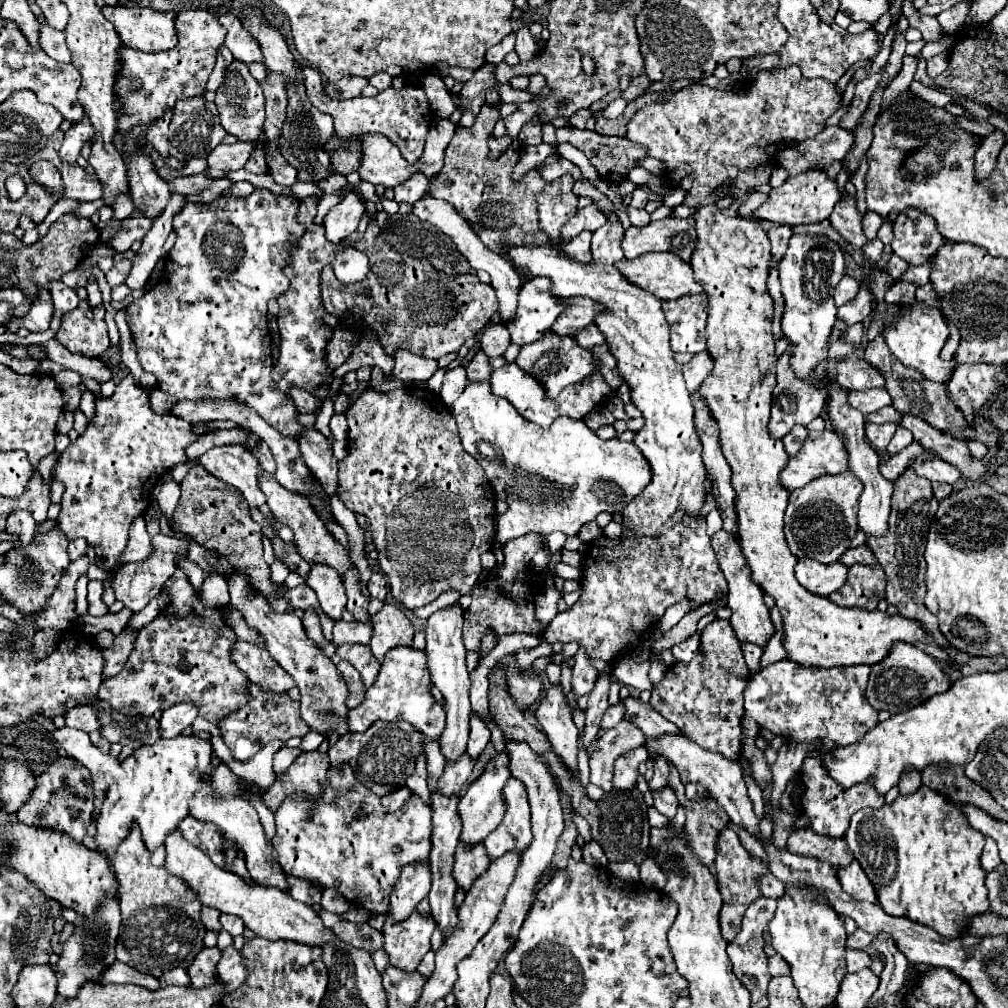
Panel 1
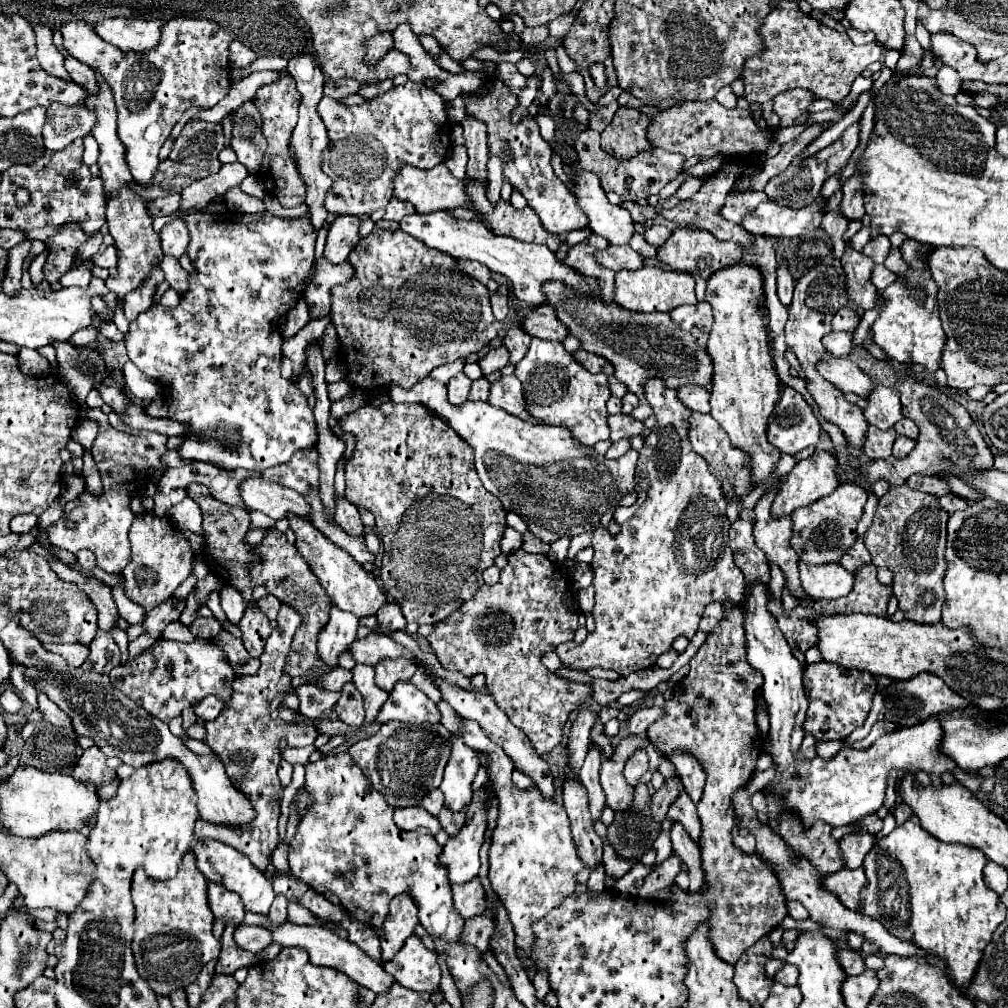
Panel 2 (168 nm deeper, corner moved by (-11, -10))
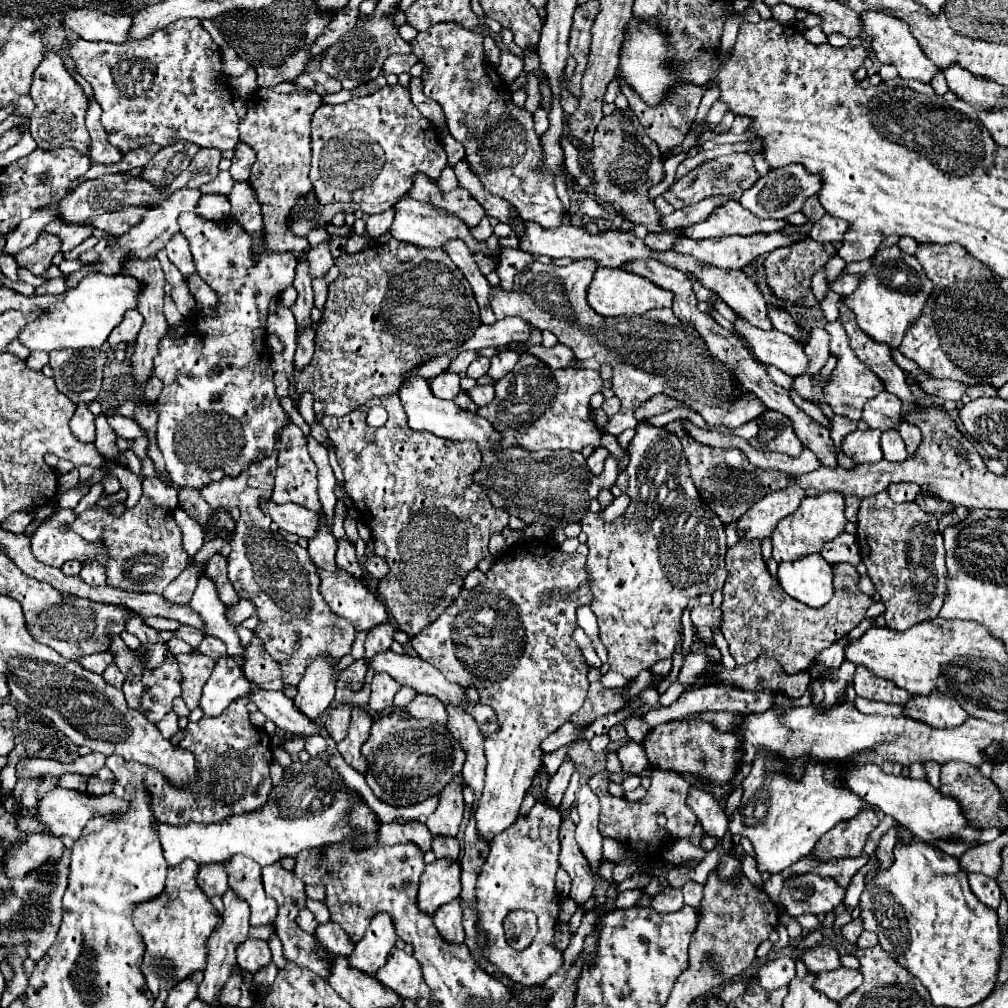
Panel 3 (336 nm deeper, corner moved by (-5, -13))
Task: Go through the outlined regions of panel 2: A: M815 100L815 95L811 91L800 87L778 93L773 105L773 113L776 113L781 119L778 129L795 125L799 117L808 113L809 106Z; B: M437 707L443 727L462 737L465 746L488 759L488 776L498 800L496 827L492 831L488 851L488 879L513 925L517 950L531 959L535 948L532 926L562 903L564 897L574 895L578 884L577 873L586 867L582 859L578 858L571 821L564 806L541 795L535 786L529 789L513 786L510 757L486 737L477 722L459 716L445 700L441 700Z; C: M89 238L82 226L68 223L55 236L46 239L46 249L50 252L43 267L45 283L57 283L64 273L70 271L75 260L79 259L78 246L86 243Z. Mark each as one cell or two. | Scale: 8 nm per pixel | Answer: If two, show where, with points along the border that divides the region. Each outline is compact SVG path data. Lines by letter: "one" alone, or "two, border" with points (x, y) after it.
A: one
B: one
C: one

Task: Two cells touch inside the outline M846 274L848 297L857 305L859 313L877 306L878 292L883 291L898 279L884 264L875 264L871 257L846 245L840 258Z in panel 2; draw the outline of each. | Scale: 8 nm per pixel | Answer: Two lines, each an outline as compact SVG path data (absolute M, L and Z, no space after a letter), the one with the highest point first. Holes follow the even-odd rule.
M846 245L845 252L840 258L846 274L846 289L848 297L857 305L859 313L877 306L878 289L872 282L872 271L875 261L864 253L855 251Z
M876 264L872 271L872 282L877 287L878 292L883 291L898 279L898 274L893 273L884 264Z

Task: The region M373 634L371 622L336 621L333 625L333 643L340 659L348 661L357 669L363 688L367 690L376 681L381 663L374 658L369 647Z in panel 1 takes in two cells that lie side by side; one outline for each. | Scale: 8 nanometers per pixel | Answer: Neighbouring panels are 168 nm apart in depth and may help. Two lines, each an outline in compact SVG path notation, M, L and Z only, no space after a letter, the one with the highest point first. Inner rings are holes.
M336 621L333 625L333 643L335 646L345 644L359 644L369 646L373 634L371 622L363 621Z
M345 644L337 646L336 654L340 656L340 659L348 661L350 665L357 669L364 690L367 690L374 684L379 675L381 663L374 658L369 646Z

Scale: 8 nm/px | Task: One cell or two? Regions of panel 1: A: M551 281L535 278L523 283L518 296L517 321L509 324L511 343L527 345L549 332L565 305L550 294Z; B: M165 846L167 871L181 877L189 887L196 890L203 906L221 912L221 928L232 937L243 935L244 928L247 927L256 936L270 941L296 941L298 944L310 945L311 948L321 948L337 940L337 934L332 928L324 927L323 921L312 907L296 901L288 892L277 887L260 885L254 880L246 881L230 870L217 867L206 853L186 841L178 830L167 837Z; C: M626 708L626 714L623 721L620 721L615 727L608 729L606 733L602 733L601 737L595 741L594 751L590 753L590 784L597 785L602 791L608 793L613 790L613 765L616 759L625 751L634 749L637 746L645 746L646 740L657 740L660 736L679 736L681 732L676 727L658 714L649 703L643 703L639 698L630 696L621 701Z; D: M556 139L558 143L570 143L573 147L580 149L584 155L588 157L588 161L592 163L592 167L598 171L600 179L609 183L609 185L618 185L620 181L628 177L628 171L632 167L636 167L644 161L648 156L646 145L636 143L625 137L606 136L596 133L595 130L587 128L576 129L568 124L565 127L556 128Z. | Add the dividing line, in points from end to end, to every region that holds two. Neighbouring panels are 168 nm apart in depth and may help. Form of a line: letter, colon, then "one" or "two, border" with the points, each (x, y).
A: one
B: two, border (221, 914), (229, 913), (237, 916), (246, 926)
C: two, border (623, 719), (632, 721), (647, 739)
D: one

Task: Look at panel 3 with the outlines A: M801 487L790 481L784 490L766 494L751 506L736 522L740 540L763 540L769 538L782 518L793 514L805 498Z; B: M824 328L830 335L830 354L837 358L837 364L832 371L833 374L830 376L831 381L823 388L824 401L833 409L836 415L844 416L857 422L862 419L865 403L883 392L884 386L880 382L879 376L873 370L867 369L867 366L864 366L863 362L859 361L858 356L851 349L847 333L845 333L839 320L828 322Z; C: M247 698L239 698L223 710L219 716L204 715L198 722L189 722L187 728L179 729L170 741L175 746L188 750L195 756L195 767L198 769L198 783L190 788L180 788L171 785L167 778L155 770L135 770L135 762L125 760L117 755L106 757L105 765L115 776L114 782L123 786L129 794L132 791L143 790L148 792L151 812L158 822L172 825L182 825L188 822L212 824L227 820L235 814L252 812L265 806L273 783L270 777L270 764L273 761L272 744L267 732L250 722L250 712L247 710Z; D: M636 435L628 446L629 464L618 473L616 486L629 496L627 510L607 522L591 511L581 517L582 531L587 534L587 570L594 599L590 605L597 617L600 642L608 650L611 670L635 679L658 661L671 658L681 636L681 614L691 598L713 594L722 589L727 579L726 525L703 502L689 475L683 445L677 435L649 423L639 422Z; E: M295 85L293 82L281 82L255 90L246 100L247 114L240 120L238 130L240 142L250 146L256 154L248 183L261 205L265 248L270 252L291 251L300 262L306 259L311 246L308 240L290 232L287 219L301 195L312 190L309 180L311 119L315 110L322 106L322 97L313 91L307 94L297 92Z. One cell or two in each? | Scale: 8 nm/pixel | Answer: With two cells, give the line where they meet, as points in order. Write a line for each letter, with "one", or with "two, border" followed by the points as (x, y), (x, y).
A: one
B: one
C: one
D: one
E: one

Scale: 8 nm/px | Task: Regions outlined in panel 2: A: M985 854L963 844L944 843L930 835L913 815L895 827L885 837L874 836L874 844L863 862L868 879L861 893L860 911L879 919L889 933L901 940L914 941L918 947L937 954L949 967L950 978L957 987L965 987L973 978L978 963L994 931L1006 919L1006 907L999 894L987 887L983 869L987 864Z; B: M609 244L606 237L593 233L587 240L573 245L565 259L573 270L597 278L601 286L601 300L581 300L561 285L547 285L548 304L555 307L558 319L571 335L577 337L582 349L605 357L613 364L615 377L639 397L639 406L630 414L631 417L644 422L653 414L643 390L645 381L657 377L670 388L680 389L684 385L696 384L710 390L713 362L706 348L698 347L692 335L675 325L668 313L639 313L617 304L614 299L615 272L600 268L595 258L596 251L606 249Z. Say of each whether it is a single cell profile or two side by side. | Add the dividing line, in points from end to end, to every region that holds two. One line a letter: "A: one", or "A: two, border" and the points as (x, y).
A: one
B: one

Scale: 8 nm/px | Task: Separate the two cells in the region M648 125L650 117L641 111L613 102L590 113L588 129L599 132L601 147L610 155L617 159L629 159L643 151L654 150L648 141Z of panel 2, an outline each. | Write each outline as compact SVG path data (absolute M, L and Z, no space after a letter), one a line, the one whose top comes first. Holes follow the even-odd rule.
M613 102L590 113L588 129L601 134L601 132L605 130L605 127L609 126L609 123L612 122L614 115L616 115L616 111L619 109L619 106L620 105L618 102Z
M619 106L612 122L600 134L601 147L617 159L629 159L643 151L652 151L654 147L650 145L647 136L648 125L650 125L650 117L643 115L641 111L636 108L629 109L626 106Z

